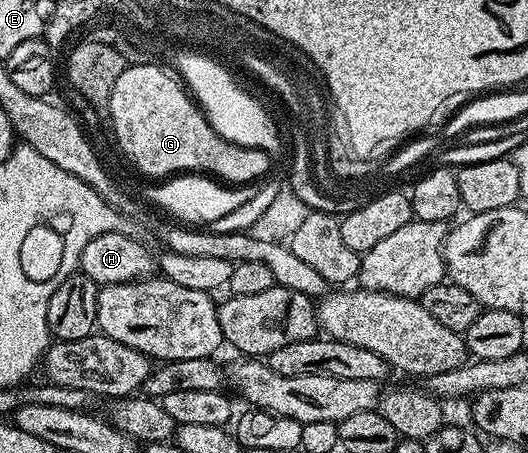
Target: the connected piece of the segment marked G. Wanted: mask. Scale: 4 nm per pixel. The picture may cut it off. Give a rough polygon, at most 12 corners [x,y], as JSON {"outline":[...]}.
{"outline":[[159,64],[114,82],[111,135],[144,176],[260,182]]}

